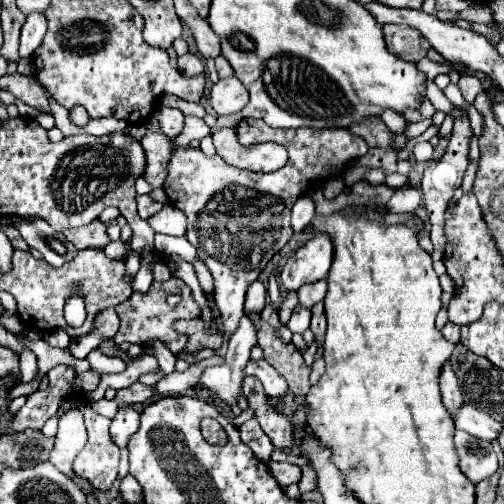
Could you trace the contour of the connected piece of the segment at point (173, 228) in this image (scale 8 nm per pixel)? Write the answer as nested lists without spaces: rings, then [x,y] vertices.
[[[165,204],[161,212],[153,214],[147,218],[147,224],[155,232],[163,234],[173,234],[173,236],[183,236],[185,234],[185,216],[181,210],[177,210],[173,204]]]

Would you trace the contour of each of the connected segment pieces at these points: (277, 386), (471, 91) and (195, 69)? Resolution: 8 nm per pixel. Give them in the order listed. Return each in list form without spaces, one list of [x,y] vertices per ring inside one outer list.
[[[249,360],[245,366],[245,376],[259,378],[265,388],[265,394],[269,398],[279,398],[279,396],[285,396],[285,392],[287,392],[285,378],[265,360]]]
[[[455,64],[455,66],[463,70],[463,72],[461,72],[461,78],[459,78],[459,82],[457,82],[457,86],[459,86],[459,90],[461,90],[463,98],[465,98],[467,102],[471,102],[471,104],[473,104],[475,96],[483,90],[483,86],[477,82],[477,76],[467,74],[467,70],[465,70],[467,66],[463,66],[463,64]]]
[[[191,52],[179,56],[179,58],[177,58],[177,64],[179,64],[179,70],[181,70],[183,74],[187,74],[187,76],[205,72],[205,64],[201,62],[201,58],[195,56],[195,54],[191,54]]]

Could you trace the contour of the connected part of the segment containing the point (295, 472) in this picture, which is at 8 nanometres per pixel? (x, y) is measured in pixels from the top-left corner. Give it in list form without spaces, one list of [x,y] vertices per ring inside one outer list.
[[[269,460],[267,466],[269,466],[271,476],[279,482],[279,486],[289,486],[289,484],[293,484],[293,482],[299,482],[299,478],[301,478],[301,468],[295,466],[295,464]]]

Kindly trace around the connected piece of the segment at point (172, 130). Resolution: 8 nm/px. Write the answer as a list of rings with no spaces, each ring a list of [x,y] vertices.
[[[159,106],[155,110],[155,118],[161,124],[161,132],[167,134],[169,138],[177,136],[183,130],[183,112],[177,108],[169,108],[169,106]]]

